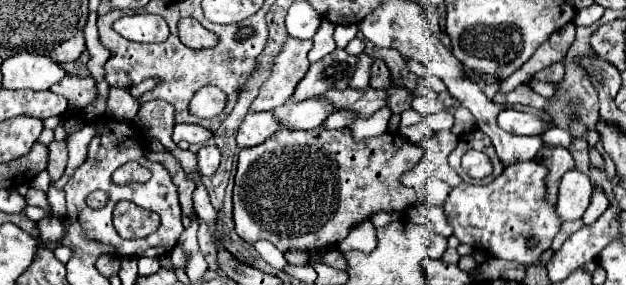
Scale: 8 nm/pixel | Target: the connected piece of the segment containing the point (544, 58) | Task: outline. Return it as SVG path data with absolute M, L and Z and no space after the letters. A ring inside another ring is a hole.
M572 22L562 26L558 32L554 32L554 36L550 36L550 40L546 40L546 44L542 44L538 52L534 52L534 56L520 70L516 70L512 76L500 82L500 92L510 92L516 86L520 86L530 74L536 74L542 68L564 60L568 48L574 42L574 34L576 34L576 26Z

